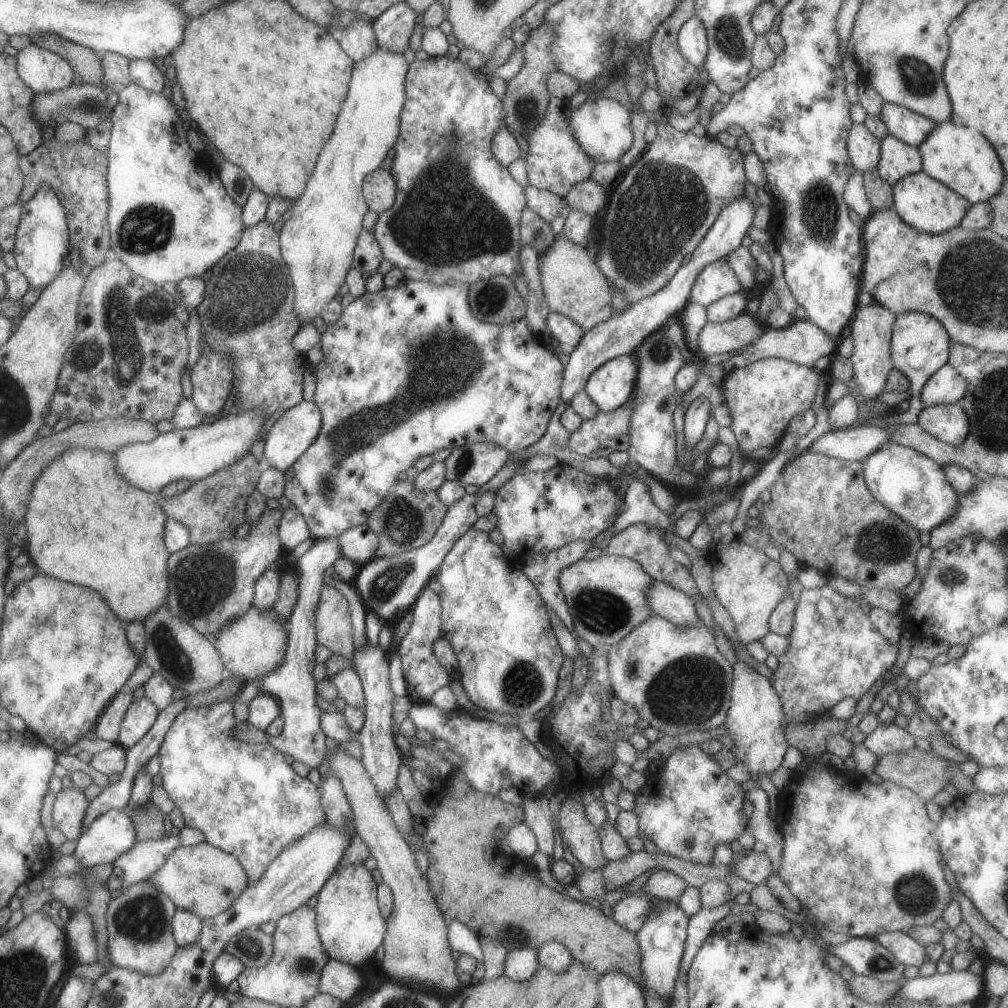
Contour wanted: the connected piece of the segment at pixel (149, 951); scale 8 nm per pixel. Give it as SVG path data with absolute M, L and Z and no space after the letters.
M145 881L131 884L120 896L110 898L105 915L105 950L111 966L133 970L143 976L161 974L177 950L171 930L175 909L163 892Z

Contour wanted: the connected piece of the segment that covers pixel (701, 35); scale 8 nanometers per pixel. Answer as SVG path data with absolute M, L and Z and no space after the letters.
M691 16L679 27L677 33L677 50L681 56L696 69L703 67L703 60L707 56L707 38L703 24Z

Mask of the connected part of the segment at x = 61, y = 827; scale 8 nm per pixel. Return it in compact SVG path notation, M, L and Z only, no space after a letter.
M74 786L61 788L55 794L51 808L51 822L69 842L77 842L81 836L81 824L85 818L87 804L89 801L82 791Z

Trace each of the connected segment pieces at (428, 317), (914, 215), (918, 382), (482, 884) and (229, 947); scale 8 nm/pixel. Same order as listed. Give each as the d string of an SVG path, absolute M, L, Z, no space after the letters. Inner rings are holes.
M404 279L391 288L383 286L374 293L363 292L351 304L342 307L337 322L326 325L325 332L321 334L317 344L322 350L323 358L313 369L315 392L312 401L320 410L319 434L307 447L307 450L287 470L282 472L284 474L284 496L299 510L313 540L336 538L348 528L367 525L369 514L391 492L392 486L398 483L398 474L411 468L415 460L421 456L433 454L442 448L453 450L458 446L489 441L491 444L501 446L509 454L513 454L519 450L525 450L527 446L537 442L545 434L551 414L555 410L555 406L561 402L559 388L561 388L561 374L563 374L564 367L556 354L531 334L531 330L525 322L525 316L509 325L493 325L477 320L469 312L469 306L467 306L469 304L468 290L467 283L437 286L430 282Z
M922 170L915 174L908 174L900 178L891 187L895 212L909 226L925 234L939 234L960 225L961 219L970 202L965 197L953 192L947 185L927 176Z
M915 311L896 314L890 338L890 357L892 365L909 380L910 388L908 389L908 395L910 397L907 400L907 410L891 416L881 414L878 418L869 415L865 423L879 428L886 428L894 424L916 423L918 413L923 407L919 398L921 387L938 368L941 368L943 364L948 362L950 344L949 335L936 318Z
M455 769L445 781L437 781L430 797L424 801L433 807L433 816L424 820L425 830L421 835L428 853L425 878L445 922L458 920L475 936L497 940L507 952L520 947L537 950L546 942L558 942L591 973L600 976L603 972L615 968L625 972L629 978L633 978L633 982L641 985L643 980L639 970L641 954L636 933L621 928L613 919L605 917L597 907L579 902L574 897L568 897L549 888L539 880L537 872L529 868L526 860L501 852L498 848L497 838L503 836L511 826L523 823L524 814L520 805L515 805L514 816L507 808L513 804L502 801L497 794L477 792L469 786L469 782L458 769Z
M257 927L239 930L229 937L224 946L225 952L235 956L244 968L251 969L265 966L271 958L272 950L273 938Z

